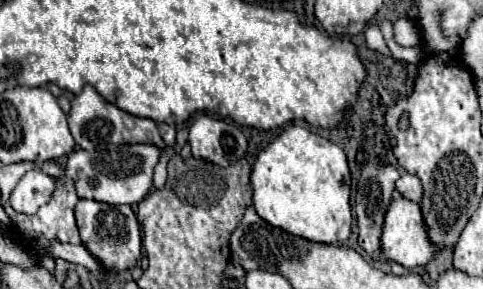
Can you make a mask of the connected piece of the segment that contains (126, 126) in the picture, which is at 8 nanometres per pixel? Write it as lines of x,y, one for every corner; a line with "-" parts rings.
86,85
72,99
72,109
68,113
68,125
70,125
70,131
72,131
76,145
80,145
82,149
94,149
100,143
114,143
114,145
150,143
150,145
156,145
156,147
164,147
164,141
158,133
156,121
134,117
134,115
118,109
116,105
112,105
104,97
100,97
98,91
92,85

